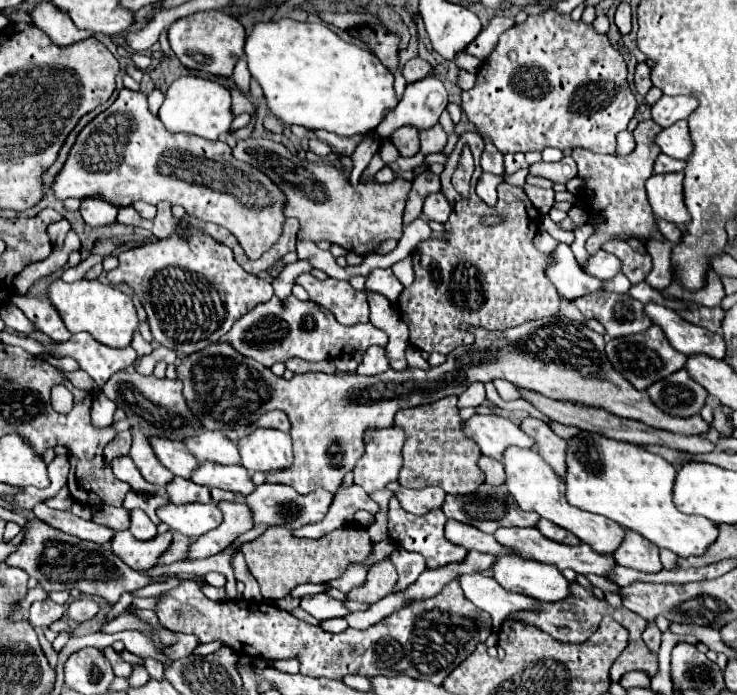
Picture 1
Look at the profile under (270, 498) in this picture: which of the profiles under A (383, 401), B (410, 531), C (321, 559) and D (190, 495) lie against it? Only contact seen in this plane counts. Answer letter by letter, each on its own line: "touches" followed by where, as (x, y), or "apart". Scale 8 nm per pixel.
A: touches (309, 492)
B: apart
C: touches (281, 527)
D: apart

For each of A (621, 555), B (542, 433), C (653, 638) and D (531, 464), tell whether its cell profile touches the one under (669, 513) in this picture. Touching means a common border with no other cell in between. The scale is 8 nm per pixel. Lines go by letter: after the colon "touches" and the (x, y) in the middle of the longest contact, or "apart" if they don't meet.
A: touches (642, 536)
B: touches (565, 462)
C: apart
D: touches (587, 510)

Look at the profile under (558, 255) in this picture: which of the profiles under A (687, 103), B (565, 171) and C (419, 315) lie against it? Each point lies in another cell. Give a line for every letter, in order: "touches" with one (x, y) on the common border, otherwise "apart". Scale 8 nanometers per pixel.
A: apart
B: apart
C: touches (548, 277)

